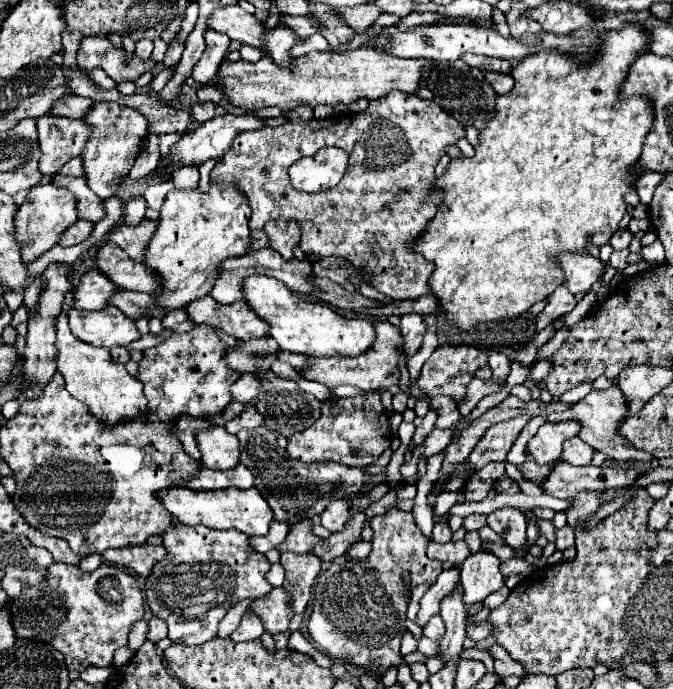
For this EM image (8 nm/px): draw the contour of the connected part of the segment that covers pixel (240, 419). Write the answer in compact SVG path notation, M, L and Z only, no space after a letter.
M247 406L245 412L241 412L237 418L233 418L233 420L229 420L229 422L225 424L225 430L227 430L229 434L237 434L237 432L243 430L243 428L257 428L257 426L261 426L261 424L263 424L261 414L257 414L257 410L255 410L253 406Z

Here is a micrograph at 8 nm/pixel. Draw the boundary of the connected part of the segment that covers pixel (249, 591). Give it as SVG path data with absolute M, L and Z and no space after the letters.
M169 526L163 534L163 546L167 556L155 562L151 574L145 578L145 600L153 612L153 616L163 618L169 626L169 640L185 646L203 644L217 636L217 624L225 618L229 608L247 598L259 598L269 594L273 588L267 584L265 574L271 564L263 554L257 554L249 546L249 538L239 530L205 530L205 526Z

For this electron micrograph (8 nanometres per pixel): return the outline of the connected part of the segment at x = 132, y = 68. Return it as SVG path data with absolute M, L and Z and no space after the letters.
M87 36L81 40L77 52L77 64L83 70L103 68L105 72L109 72L111 78L115 78L115 82L135 82L139 76L157 66L153 58L147 60L141 60L137 56L127 58L123 48L113 46L109 38L97 38L97 36Z

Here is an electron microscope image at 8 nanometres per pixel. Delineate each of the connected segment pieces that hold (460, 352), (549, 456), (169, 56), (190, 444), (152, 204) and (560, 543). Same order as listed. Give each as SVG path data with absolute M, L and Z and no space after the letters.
M437 346L425 362L417 386L423 394L447 394L461 400L467 384L479 368L487 366L487 354L475 346Z
M557 422L557 424L543 424L539 432L527 442L525 452L537 464L553 464L561 456L561 446L565 438L577 436L581 430L579 422Z
M175 40L173 44L169 44L163 59L164 66L167 68L173 68L173 66L181 60L183 50L184 46L178 40Z
M181 414L177 420L175 420L175 426L173 426L173 434L177 434L177 438L181 440L185 452L199 460L201 458L201 452L197 450L197 444L195 444L195 430L197 428L209 428L211 424L207 420L201 420L201 418L195 418L188 414Z
M157 182L157 184L151 184L151 186L145 190L145 200L147 200L149 208L159 210L161 204L165 202L165 196L167 196L169 190L173 190L173 184L171 184L171 182Z
M567 524L567 526L563 526L561 530L557 530L557 542L555 542L557 550L569 548L573 542L575 542L575 530L573 530L573 526Z

